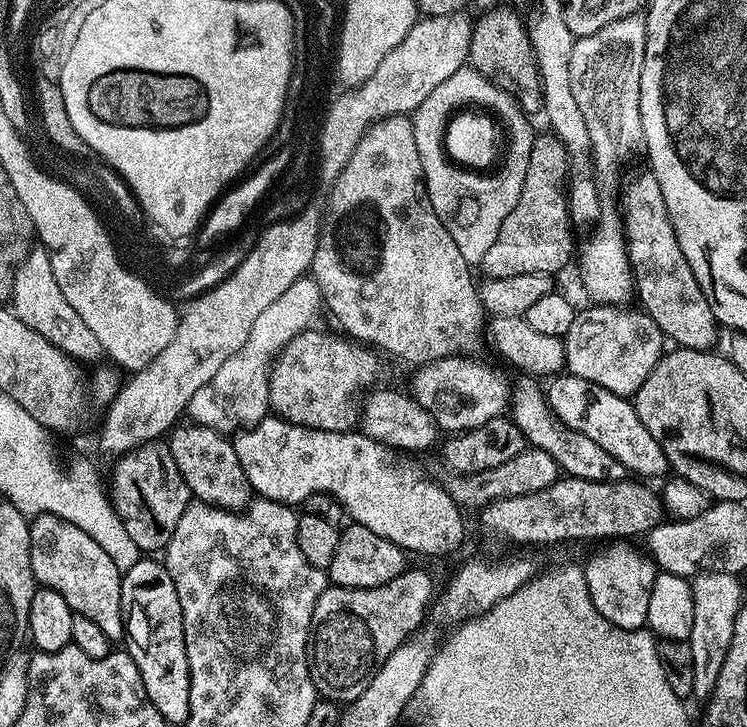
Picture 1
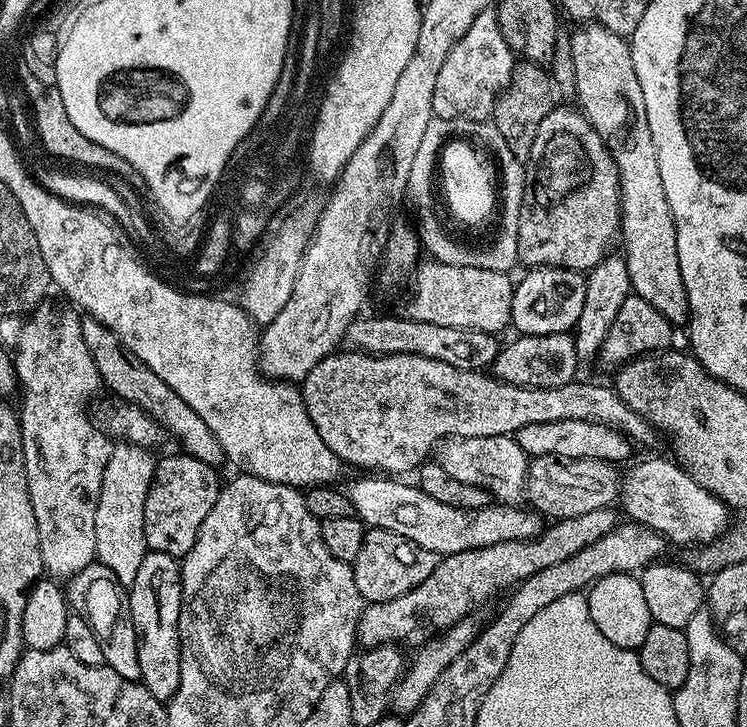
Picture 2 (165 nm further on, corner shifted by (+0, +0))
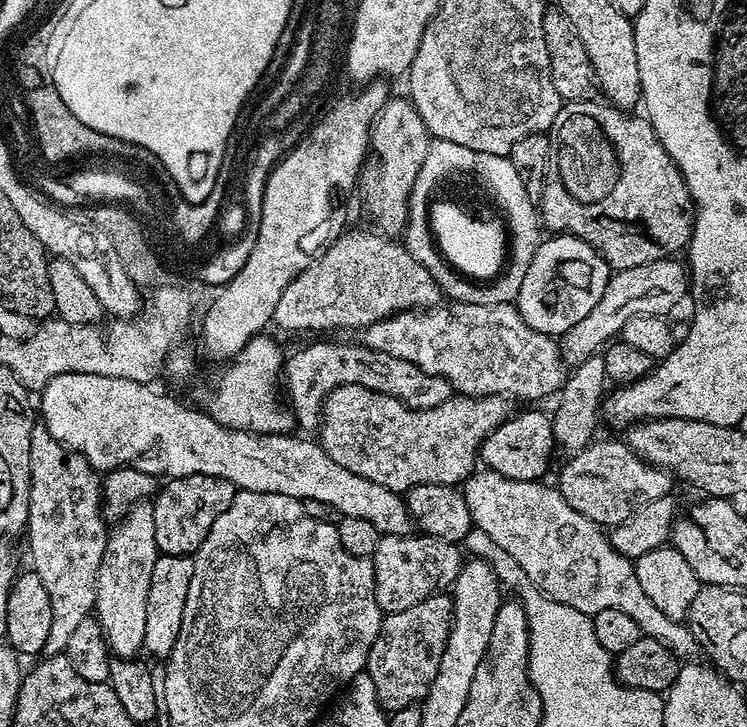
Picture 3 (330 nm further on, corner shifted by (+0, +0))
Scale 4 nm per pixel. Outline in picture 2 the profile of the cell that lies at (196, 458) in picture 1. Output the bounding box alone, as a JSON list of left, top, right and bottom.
[81,315,225,466]

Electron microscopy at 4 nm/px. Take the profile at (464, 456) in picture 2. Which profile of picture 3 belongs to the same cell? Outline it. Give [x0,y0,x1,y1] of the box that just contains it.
[462,468,697,658]

